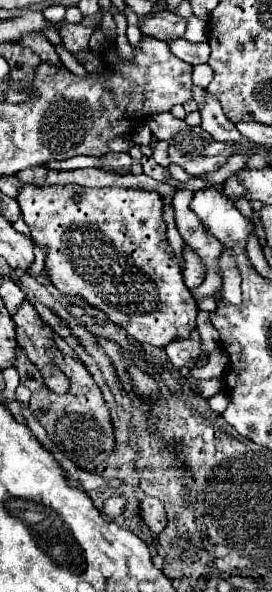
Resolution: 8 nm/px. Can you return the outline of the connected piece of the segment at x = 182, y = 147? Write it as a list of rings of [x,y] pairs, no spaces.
[[[168,112],[154,114],[154,118],[148,118],[146,124],[150,126],[152,134],[158,140],[164,140],[168,144],[170,162],[178,164],[180,168],[184,168],[192,176],[202,176],[202,174],[210,174],[210,172],[220,170],[228,162],[228,158],[238,150],[238,144],[218,142],[218,140],[210,138],[210,134],[206,134],[206,130],[202,130],[202,126],[188,126],[184,120],[178,120]]]

